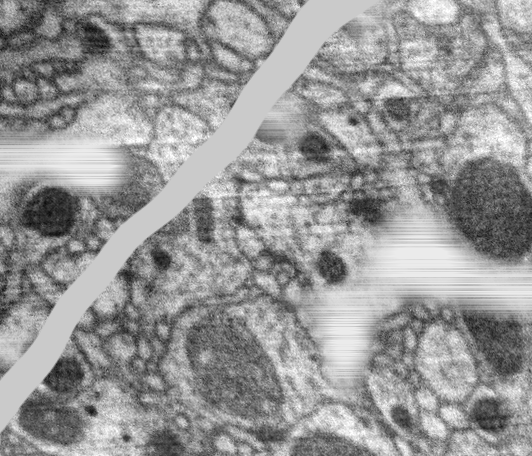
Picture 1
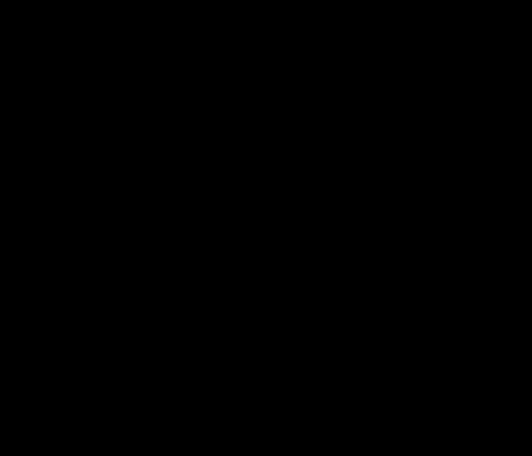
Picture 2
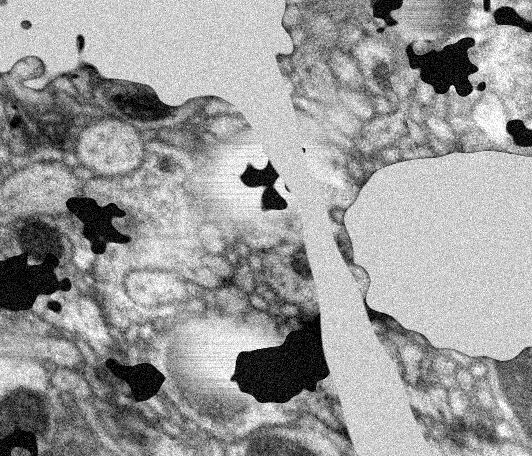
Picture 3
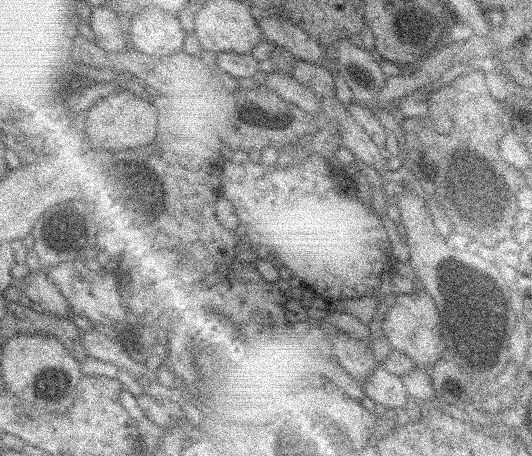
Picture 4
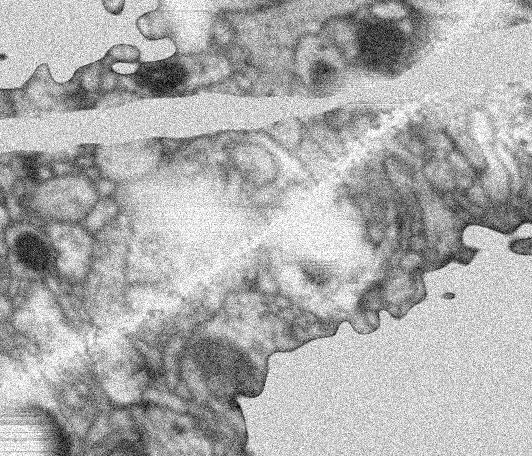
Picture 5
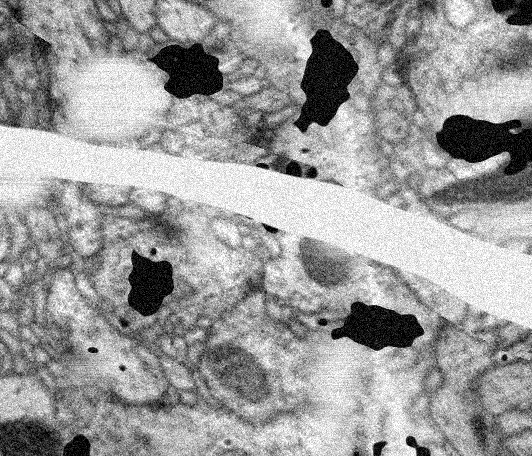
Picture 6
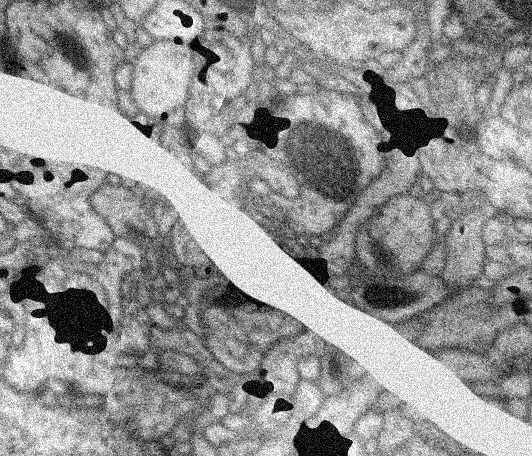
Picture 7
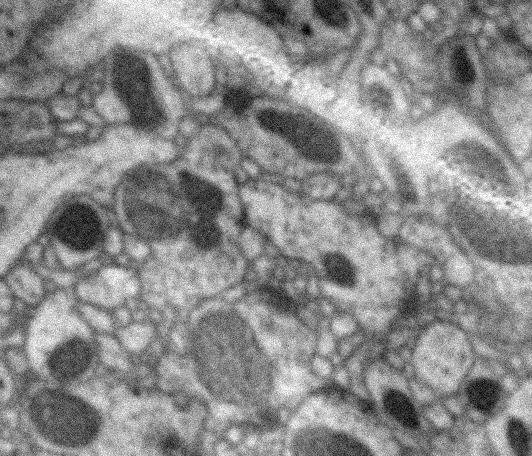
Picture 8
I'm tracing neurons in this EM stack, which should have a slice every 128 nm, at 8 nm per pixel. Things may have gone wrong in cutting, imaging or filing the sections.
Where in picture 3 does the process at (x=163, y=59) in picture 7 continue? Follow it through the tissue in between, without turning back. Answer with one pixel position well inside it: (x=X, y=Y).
(x=112, y=148)

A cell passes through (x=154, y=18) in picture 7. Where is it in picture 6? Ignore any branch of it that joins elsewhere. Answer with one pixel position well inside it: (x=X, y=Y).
(x=178, y=19)

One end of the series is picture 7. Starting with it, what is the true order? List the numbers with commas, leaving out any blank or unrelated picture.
7, 6, 5, 3, 4, 1, 8

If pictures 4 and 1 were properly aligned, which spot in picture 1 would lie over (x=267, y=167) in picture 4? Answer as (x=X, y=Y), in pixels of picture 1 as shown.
(x=287, y=189)

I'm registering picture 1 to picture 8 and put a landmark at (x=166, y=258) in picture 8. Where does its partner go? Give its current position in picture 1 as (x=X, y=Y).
(x=164, y=261)

